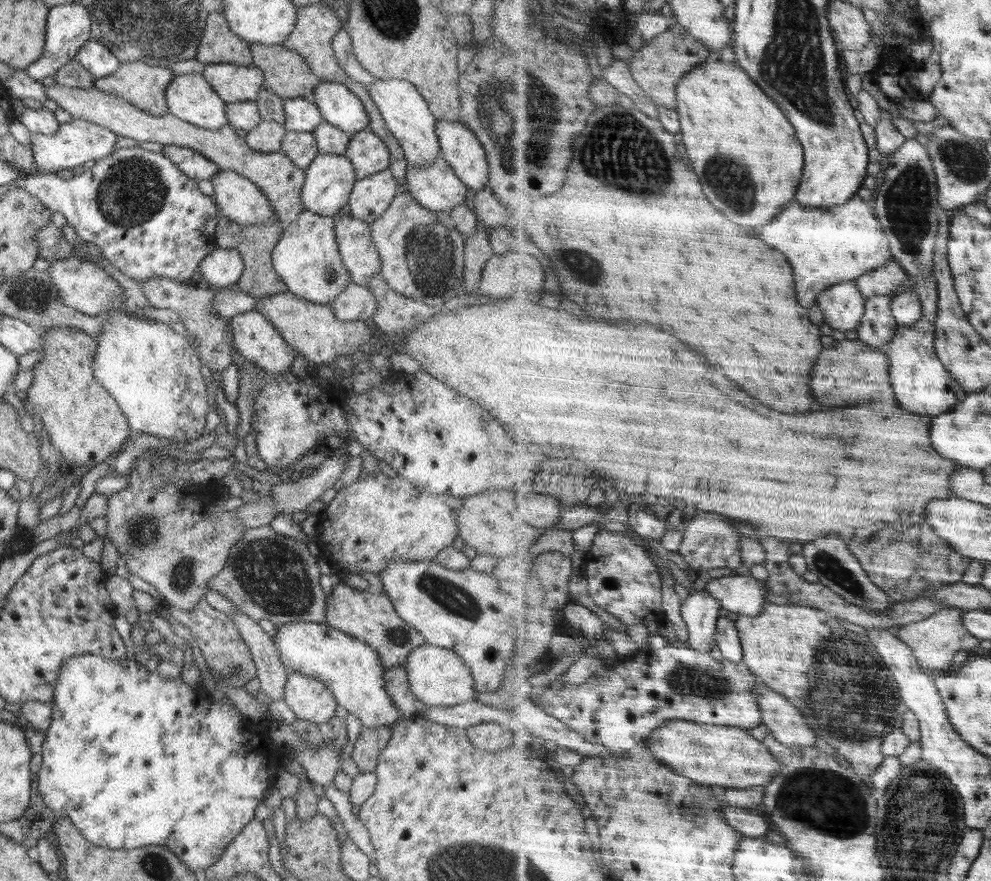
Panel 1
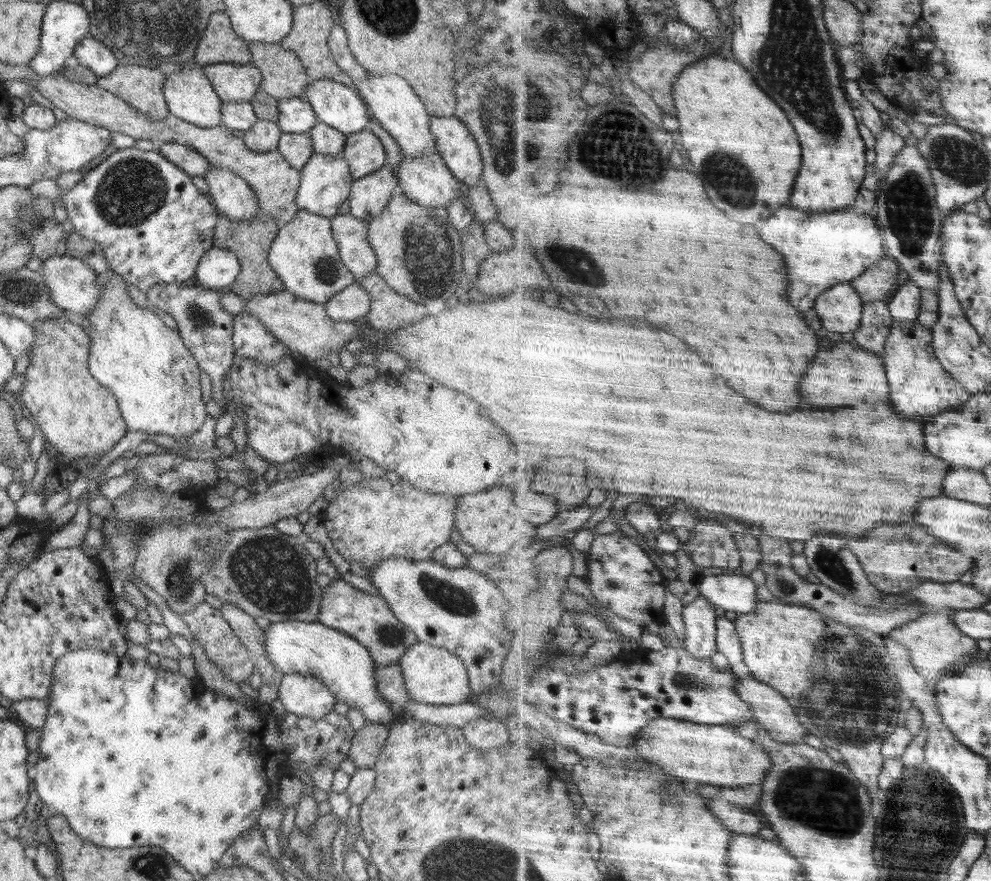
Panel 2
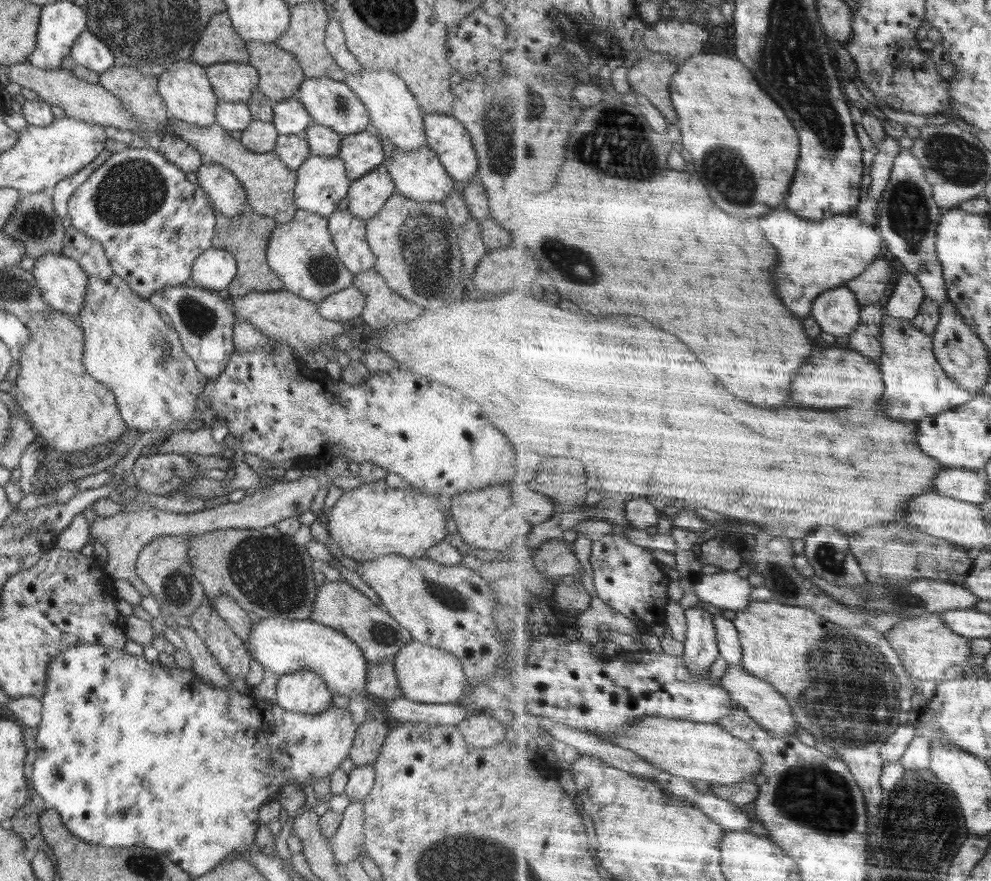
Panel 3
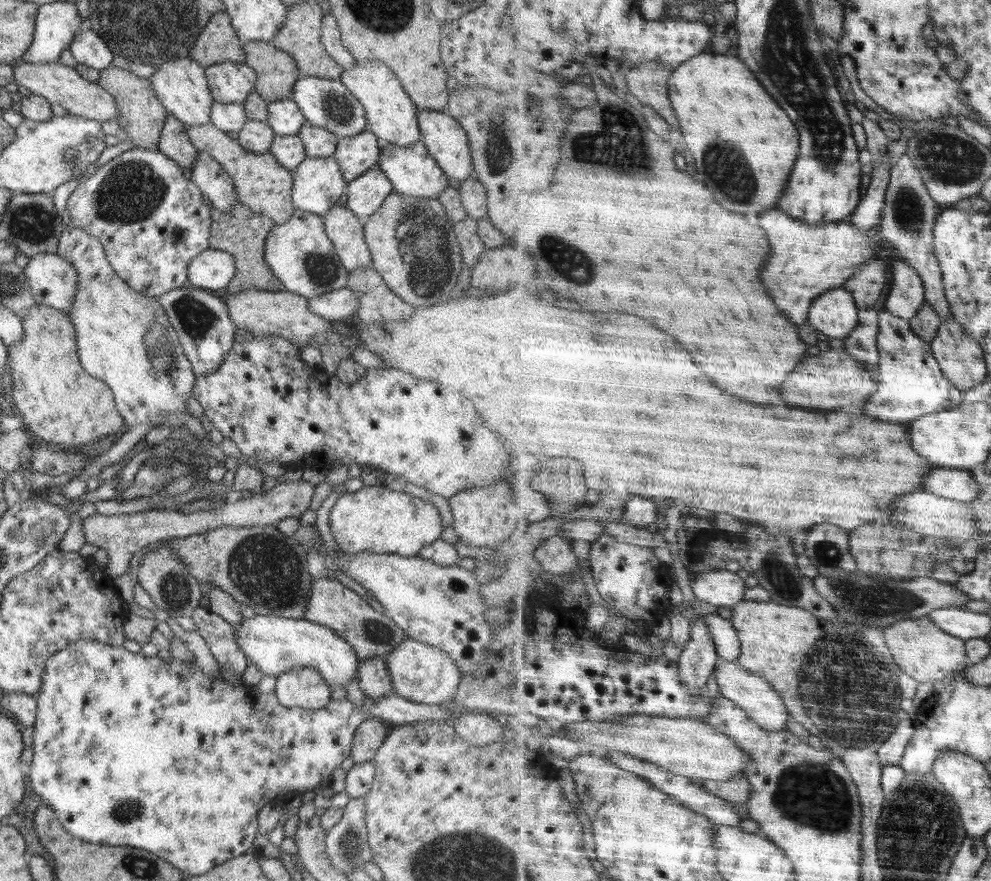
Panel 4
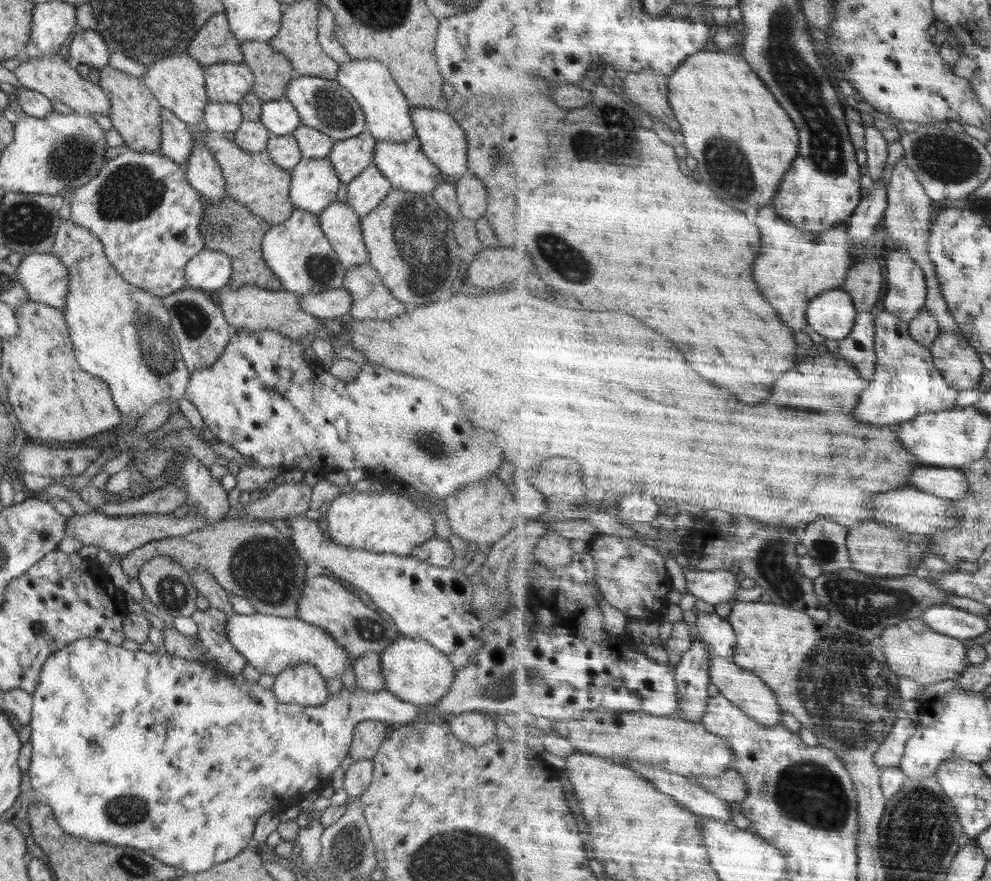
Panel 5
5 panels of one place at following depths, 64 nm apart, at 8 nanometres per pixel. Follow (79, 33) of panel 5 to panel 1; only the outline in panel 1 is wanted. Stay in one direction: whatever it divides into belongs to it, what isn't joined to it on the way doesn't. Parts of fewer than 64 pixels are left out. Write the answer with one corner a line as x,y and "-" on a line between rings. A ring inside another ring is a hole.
92,38
78,50
75,60
96,79
114,74
121,65
121,62
106,46

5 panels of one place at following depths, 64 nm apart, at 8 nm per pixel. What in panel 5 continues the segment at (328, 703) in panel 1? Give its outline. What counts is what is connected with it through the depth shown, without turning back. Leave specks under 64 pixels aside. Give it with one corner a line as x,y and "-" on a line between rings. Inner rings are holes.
307,663
284,668
275,676
272,690
280,702
300,706
322,706
329,697
324,677

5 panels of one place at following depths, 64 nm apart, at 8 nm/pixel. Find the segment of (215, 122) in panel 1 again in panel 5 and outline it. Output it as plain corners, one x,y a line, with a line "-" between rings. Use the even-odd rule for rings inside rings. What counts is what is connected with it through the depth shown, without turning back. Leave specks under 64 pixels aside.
182,53
156,60
146,67
142,79
162,107
170,110
189,126
200,124
204,120
204,110
209,100
206,95
203,65
187,53

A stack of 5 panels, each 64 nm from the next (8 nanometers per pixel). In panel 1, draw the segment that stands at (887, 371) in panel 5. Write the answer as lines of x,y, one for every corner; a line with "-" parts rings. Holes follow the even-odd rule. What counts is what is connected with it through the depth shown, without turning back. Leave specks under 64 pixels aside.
922,319
914,325
898,326
898,334
885,347
891,356
891,374
898,401
911,412
928,416
948,413
969,398
962,384
949,372
937,352
937,323

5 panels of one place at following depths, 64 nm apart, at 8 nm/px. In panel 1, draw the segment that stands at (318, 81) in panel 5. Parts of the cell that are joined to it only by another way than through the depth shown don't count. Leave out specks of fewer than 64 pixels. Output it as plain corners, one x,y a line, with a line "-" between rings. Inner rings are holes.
325,81
312,94
322,119
340,130
353,134
369,126
370,119
362,101
346,85

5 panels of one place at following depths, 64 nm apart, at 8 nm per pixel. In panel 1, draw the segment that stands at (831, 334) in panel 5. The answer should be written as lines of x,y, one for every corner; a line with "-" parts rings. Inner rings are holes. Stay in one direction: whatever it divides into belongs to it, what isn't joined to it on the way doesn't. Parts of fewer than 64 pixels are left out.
846,281
831,286
821,294
818,304
825,322
842,332
859,328
865,318
868,299
858,287
858,281

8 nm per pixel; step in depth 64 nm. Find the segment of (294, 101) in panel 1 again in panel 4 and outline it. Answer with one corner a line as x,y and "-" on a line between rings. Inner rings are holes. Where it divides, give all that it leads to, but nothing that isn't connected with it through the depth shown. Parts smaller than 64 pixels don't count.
291,98
268,102
268,120
266,124
275,130
276,135
298,135
300,128
307,124
304,113
298,103

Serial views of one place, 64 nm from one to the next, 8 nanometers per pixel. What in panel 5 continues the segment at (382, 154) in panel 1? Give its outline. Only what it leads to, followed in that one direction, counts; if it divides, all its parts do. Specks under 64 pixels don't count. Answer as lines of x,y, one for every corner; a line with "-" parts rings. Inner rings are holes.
368,130
358,136
334,142
332,153
327,158
332,161
340,181
350,184
373,163
376,142
377,139

